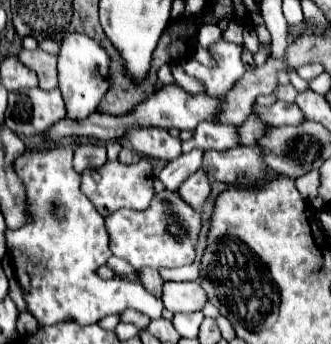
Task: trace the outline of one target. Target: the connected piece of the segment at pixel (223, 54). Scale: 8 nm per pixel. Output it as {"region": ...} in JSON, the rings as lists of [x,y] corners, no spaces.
{"region":[[[217,40],[209,48],[209,52],[215,60],[215,66],[203,66],[195,58],[185,58],[183,68],[189,76],[197,78],[203,84],[207,94],[225,94],[245,74],[245,66],[241,62],[241,50],[231,42]]]}

